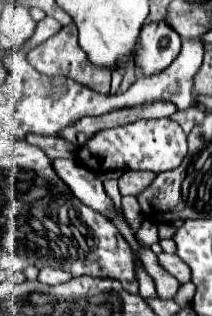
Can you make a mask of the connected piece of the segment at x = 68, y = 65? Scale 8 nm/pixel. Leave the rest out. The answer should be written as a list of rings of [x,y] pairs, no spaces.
[[[69,23],[59,33],[49,37],[45,43],[37,45],[35,49],[31,49],[27,53],[27,61],[43,75],[51,75],[51,77],[65,75],[65,77],[71,77],[71,79],[75,79],[75,81],[99,91],[99,93],[109,93],[109,89],[111,89],[111,71],[107,67],[95,67],[89,61],[87,53],[77,43],[77,27],[75,27],[75,23]]]

